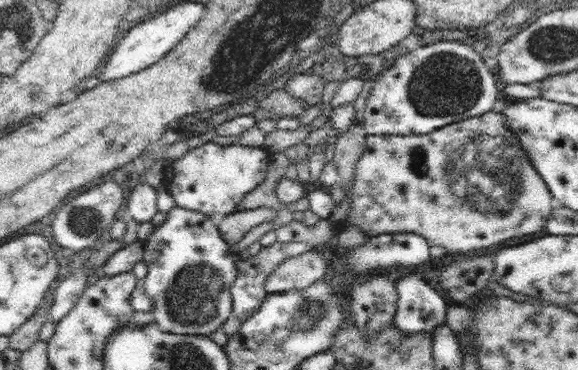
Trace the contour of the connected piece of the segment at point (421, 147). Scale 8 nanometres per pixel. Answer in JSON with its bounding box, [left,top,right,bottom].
[346,110,555,253]

